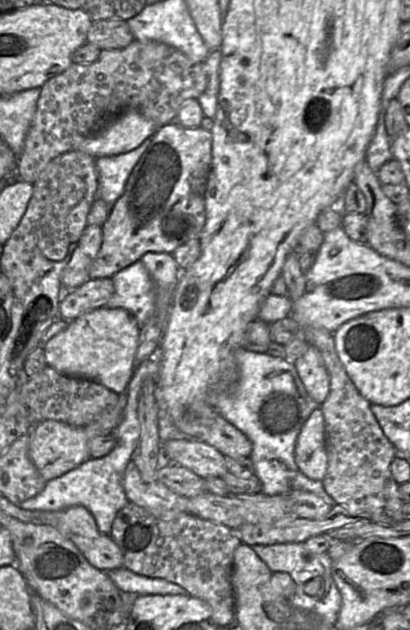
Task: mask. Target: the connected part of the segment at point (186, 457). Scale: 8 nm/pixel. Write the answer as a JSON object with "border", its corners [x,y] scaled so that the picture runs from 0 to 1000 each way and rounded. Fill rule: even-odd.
{"border":[[[417,697],[400,702],[400,722],[485,754],[498,762],[544,757],[556,749],[549,724],[520,708],[476,697]]]}

